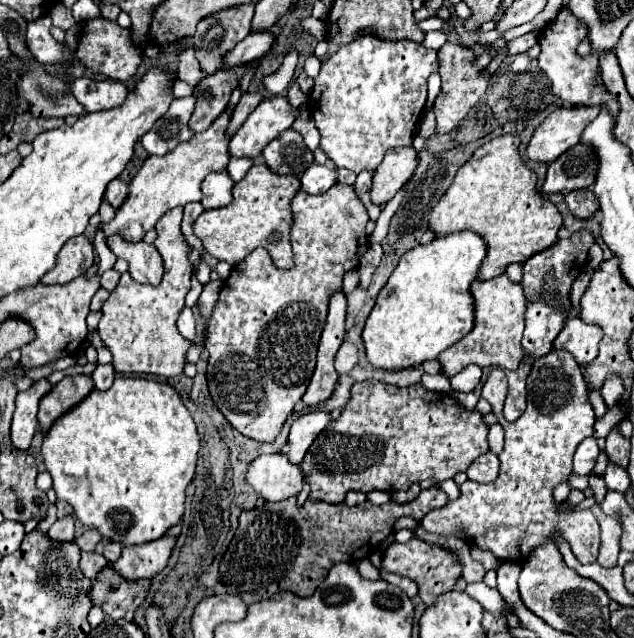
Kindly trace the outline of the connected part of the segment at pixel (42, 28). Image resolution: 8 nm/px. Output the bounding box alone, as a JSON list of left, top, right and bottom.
[26,16,72,66]

